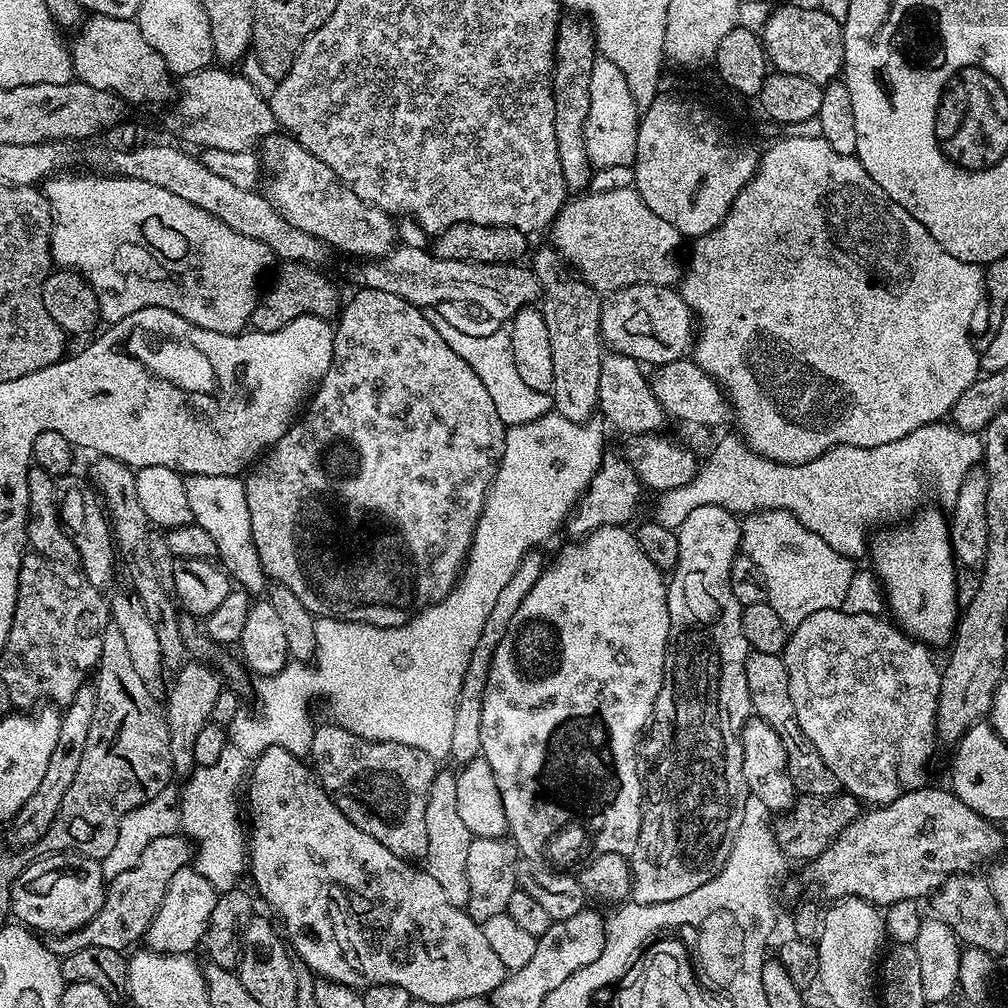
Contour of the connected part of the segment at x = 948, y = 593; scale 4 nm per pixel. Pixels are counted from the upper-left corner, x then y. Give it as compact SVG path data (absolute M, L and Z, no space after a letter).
M932 508L919 512L911 517L912 524L890 533L888 540L871 541L870 568L879 581L883 603L888 612L892 611L891 619L900 631L925 646L948 646L962 612L957 599L958 561L953 555L954 541L945 513L943 516Z

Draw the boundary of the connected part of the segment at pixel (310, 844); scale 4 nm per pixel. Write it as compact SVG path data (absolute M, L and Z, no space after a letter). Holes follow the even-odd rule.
M270 747L259 753L256 765L252 768L252 781L248 784L248 800L252 803L252 812L260 816L256 820L256 825L250 830L250 868L256 871L256 884L260 887L260 892L272 903L272 908L284 919L283 931L290 941L290 948L293 953L311 968L313 973L320 974L320 971L331 962L332 956L328 953L328 935L344 935L344 944L352 951L352 956L356 959L356 964L360 967L360 972L366 979L372 980L373 985L391 984L408 993L413 1001L421 1000L424 1004L435 1004L441 1006L444 1003L458 1002L460 999L470 999L472 997L487 997L488 992L492 992L496 987L503 985L506 980L506 969L502 962L498 962L498 954L494 954L494 949L490 947L490 942L486 942L486 934L483 927L468 915L463 907L453 904L448 898L438 882L425 871L423 867L415 863L403 860L396 856L378 838L370 838L346 814L340 809L339 803L330 795L327 788L320 783L315 771L301 757L295 756L288 750ZM340 904L340 917L336 920L336 925L332 928L332 911Z

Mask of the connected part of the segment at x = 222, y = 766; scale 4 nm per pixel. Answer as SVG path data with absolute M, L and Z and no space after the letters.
M230 742L226 750L222 750L218 762L210 766L197 766L192 769L190 775L183 781L179 789L179 812L180 828L183 835L187 836L194 845L194 867L210 886L214 886L217 893L229 892L231 888L237 887L241 883L240 875L246 872L246 834L240 830L236 822L236 802L232 798L232 787L236 784L236 779L240 776L240 771L244 768L244 752L236 745L236 742Z

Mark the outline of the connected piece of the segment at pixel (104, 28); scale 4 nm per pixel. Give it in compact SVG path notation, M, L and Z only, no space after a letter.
M92 14L83 21L82 27L76 34L72 44L70 42L75 79L81 80L86 86L112 92L128 102L167 98L168 79L170 79L168 67L150 46L150 42L142 38L142 30L135 19L119 20L113 16Z

